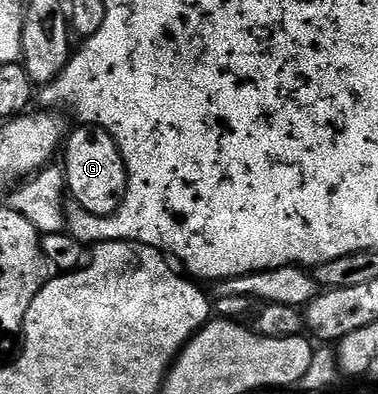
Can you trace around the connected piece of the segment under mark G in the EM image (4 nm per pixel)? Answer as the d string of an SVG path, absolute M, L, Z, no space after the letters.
M79 125L76 128L76 131L74 128L68 134L61 155L70 198L75 198L80 203L78 206L91 215L112 215L127 192L127 170L121 153L105 129L90 125Z

